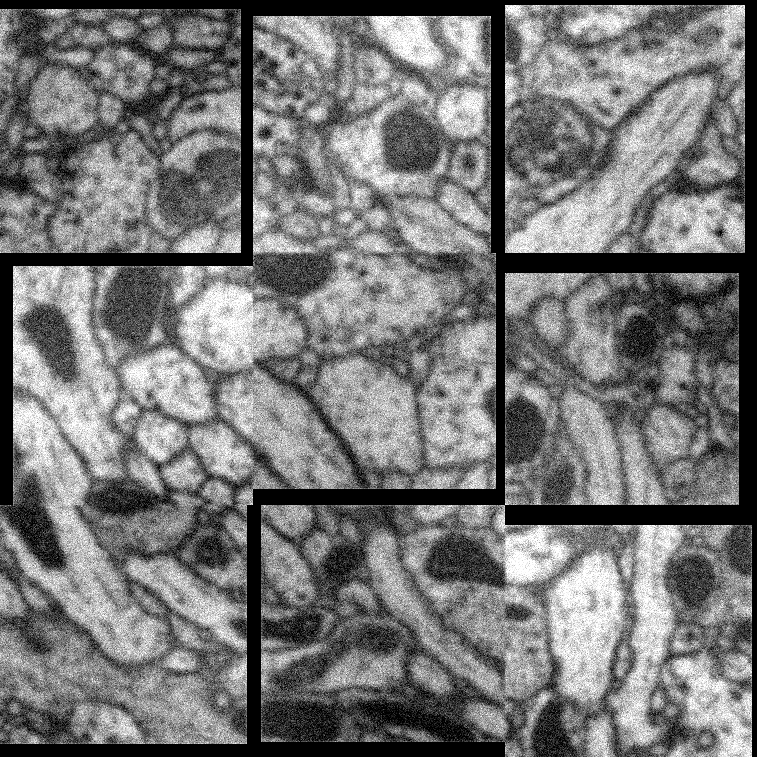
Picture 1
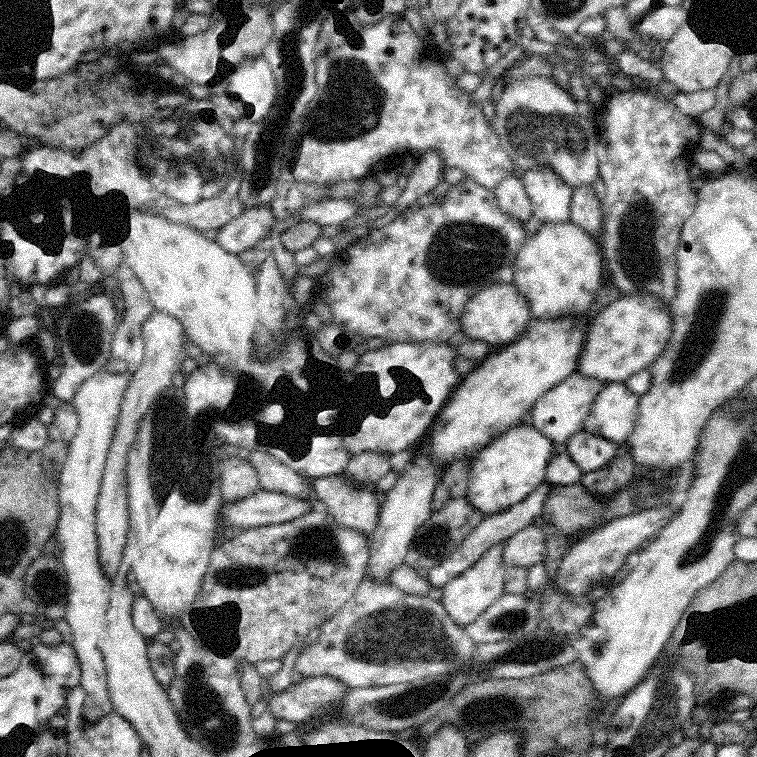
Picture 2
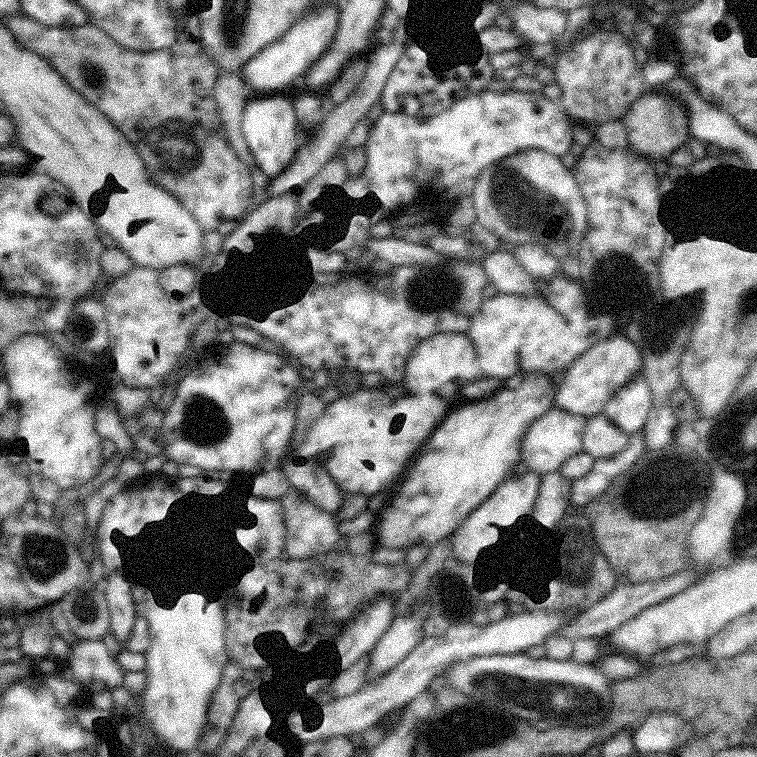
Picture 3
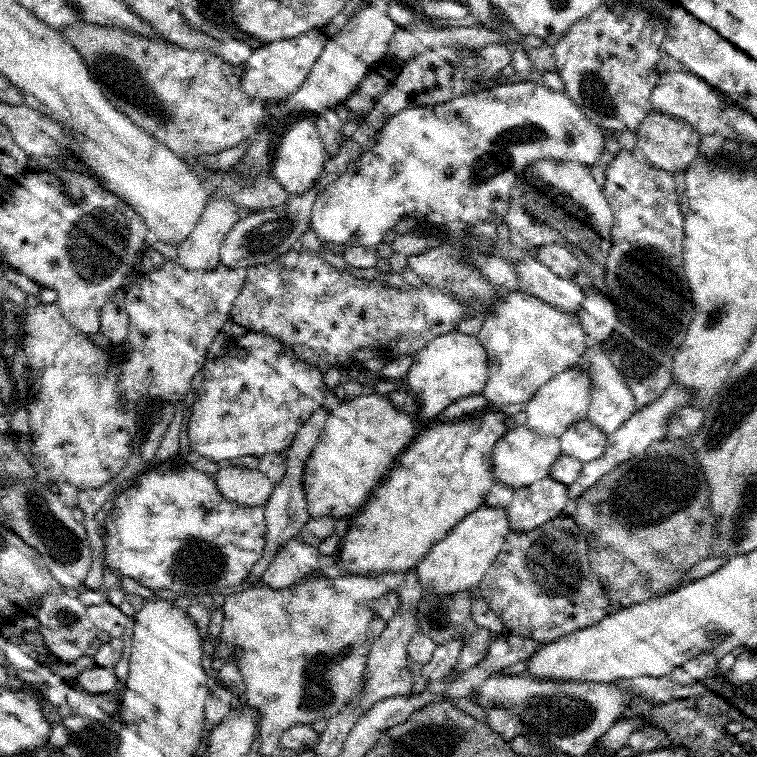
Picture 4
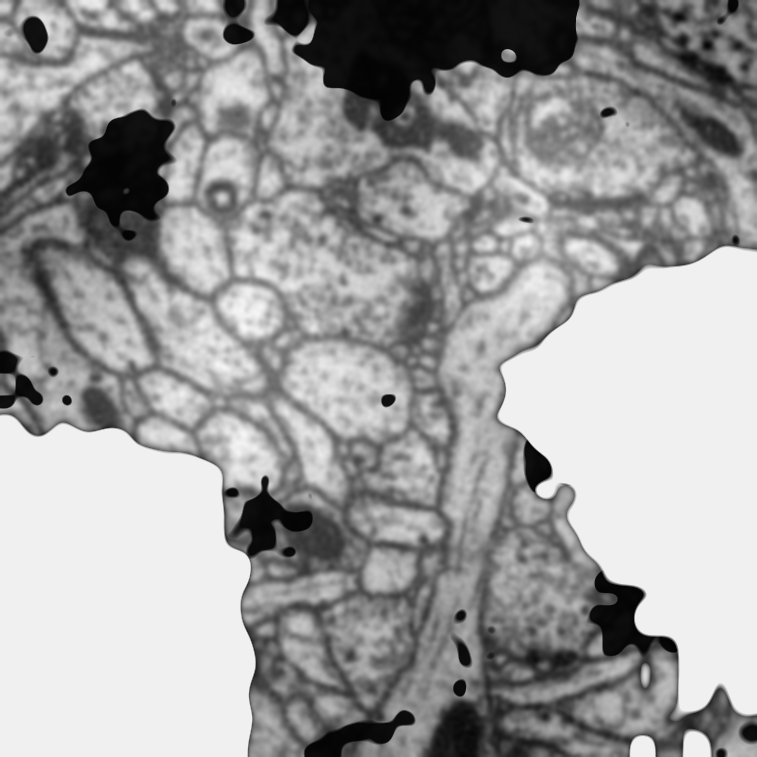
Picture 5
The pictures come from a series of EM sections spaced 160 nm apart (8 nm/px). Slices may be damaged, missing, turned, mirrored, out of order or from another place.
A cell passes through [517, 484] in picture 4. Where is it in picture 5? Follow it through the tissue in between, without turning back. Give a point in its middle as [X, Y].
[166, 395]

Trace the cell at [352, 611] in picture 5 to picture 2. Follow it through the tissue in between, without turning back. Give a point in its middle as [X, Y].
[381, 637]

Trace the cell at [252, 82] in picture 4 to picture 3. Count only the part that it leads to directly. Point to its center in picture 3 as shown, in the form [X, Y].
[273, 71]

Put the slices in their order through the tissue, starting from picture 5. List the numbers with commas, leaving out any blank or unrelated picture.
5, 2, 1, 3, 4

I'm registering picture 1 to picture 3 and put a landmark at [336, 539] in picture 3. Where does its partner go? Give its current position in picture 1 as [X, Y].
[447, 533]

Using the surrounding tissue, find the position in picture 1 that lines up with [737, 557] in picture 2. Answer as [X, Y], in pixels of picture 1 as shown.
[20, 564]

